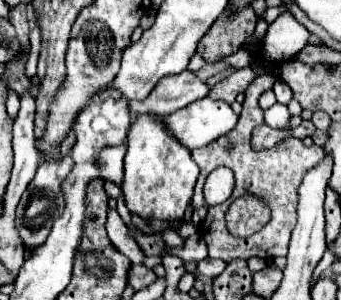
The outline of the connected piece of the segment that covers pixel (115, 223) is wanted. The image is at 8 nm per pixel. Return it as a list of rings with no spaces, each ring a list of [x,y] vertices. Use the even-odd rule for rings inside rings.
[[[109,209],[107,211],[107,233],[109,233],[109,239],[113,241],[113,245],[117,249],[121,249],[121,253],[125,253],[131,263],[135,265],[141,265],[143,259],[145,259],[145,253],[141,251],[141,247],[135,243],[135,239],[129,235],[129,227],[123,223],[123,219],[119,217],[117,209]]]

